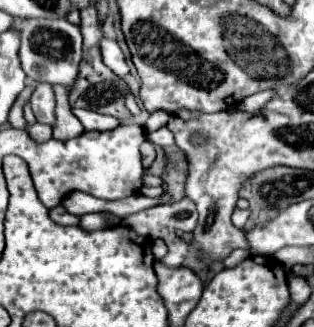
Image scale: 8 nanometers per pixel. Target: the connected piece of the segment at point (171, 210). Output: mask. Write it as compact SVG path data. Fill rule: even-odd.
M188 197L168 203L150 207L146 211L134 213L120 221L124 227L132 227L138 235L148 239L164 239L168 245L168 255L162 259L168 267L180 267L186 257L186 241L180 237L180 231L194 231L196 227L196 205Z

